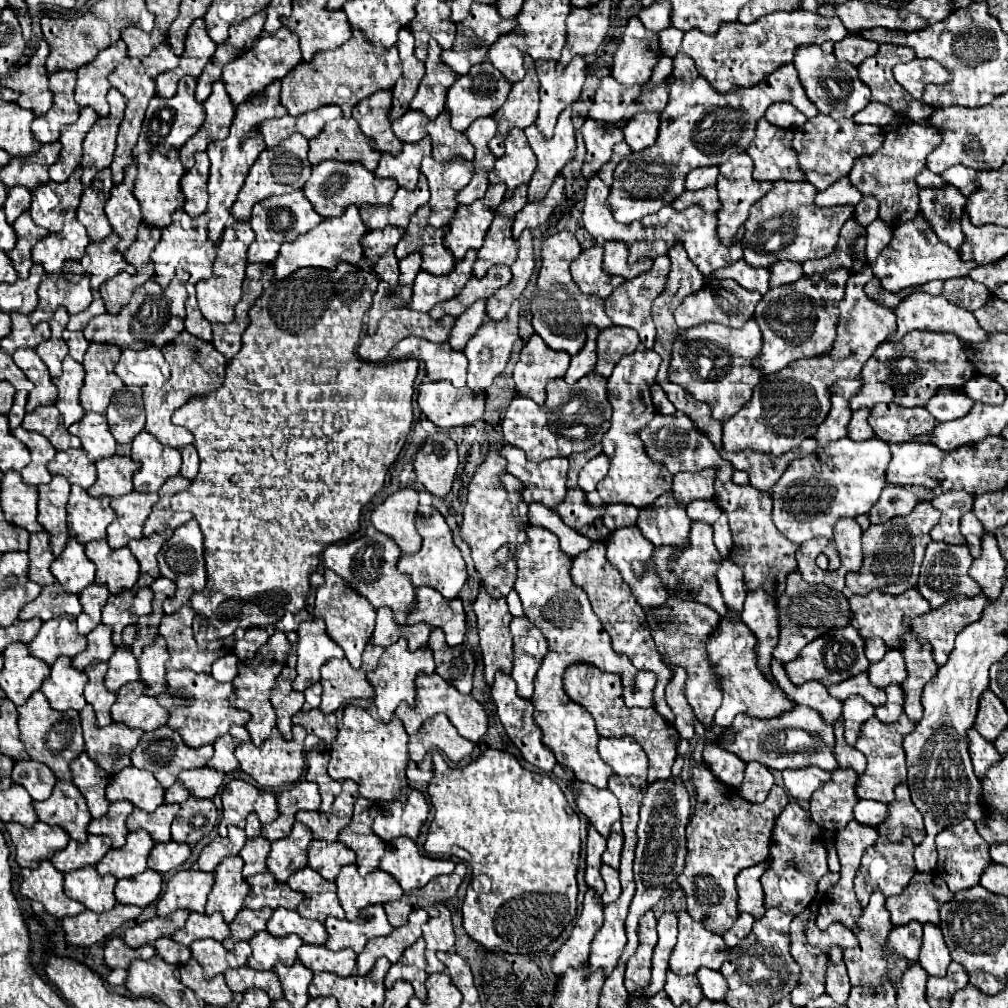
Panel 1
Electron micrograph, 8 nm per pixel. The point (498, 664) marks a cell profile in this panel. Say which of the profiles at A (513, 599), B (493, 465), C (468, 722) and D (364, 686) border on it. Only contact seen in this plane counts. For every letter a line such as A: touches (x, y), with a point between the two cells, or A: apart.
A: touches (508, 607)
B: touches (493, 590)
C: apart
D: apart

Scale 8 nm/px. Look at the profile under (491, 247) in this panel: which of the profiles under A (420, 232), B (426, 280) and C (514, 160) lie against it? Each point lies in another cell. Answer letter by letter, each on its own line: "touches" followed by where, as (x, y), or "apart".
A: apart
B: touches (474, 263)
C: touches (516, 189)

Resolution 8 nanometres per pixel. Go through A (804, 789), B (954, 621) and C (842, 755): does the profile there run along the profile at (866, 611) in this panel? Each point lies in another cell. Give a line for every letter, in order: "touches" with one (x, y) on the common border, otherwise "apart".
A: apart
B: touches (919, 617)
C: apart

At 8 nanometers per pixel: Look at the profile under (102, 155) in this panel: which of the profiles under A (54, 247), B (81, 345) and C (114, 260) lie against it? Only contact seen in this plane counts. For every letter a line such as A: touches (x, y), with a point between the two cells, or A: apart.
A: apart
B: apart
C: apart

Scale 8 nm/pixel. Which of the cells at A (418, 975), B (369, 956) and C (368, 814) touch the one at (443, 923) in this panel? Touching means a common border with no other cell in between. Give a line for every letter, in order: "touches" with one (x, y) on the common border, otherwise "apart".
A: touches (425, 954)
B: touches (423, 925)
C: apart

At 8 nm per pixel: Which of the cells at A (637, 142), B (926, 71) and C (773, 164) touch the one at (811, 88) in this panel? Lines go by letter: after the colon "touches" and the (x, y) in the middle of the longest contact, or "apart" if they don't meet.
A: apart
B: apart
C: apart

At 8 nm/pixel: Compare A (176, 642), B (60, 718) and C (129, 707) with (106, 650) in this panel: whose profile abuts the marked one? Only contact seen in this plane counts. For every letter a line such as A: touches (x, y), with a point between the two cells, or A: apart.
A: apart
B: apart
C: apart

